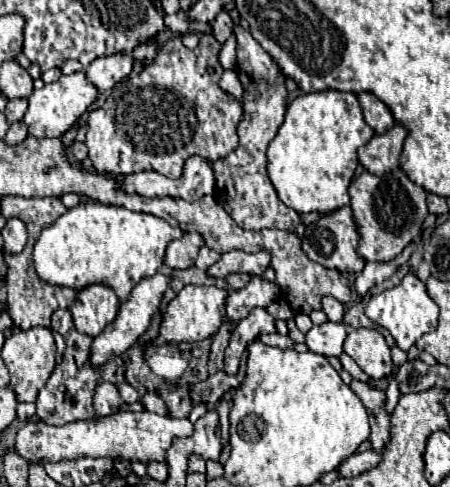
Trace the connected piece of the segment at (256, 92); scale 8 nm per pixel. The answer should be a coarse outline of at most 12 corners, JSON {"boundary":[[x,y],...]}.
{"boundary":[[235,26],[239,146],[213,162],[215,200],[243,230],[295,232],[267,176],[285,78]]}

